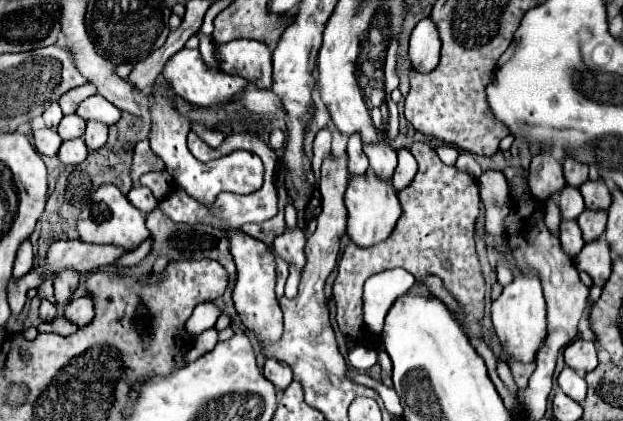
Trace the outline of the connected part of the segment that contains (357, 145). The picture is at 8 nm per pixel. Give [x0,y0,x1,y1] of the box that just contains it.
[347,133,369,177]

